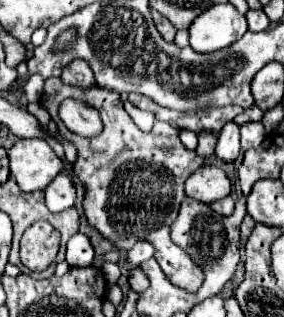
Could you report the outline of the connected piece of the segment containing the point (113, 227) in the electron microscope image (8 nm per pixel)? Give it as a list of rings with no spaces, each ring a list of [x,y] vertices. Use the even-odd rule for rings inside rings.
[[[50,77],[46,79],[40,101],[52,115],[58,131],[68,137],[78,149],[78,161],[74,165],[74,171],[78,179],[86,185],[84,209],[88,223],[112,243],[116,243],[118,251],[122,253],[130,251],[130,247],[138,239],[150,239],[156,249],[154,257],[158,259],[170,283],[186,291],[198,291],[204,281],[204,271],[190,257],[188,251],[172,243],[168,231],[182,199],[186,197],[184,181],[202,165],[202,159],[194,151],[184,151],[180,137],[172,135],[172,127],[164,121],[156,121],[150,133],[140,131],[130,119],[130,115],[124,111],[120,93],[116,91],[106,91],[96,85],[84,89],[80,85],[68,85],[60,77]],[[70,95],[84,99],[102,115],[104,129],[98,137],[86,137],[88,143],[82,143],[82,137],[76,139],[76,135],[70,133],[60,121],[58,107],[62,99]]]

